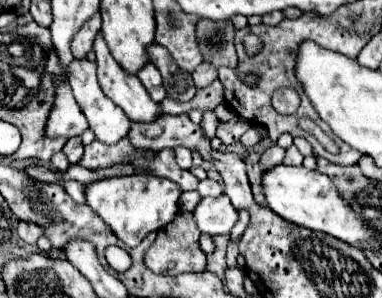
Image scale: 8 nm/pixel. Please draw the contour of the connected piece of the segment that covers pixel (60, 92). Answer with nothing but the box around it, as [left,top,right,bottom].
[46,80,88,136]

